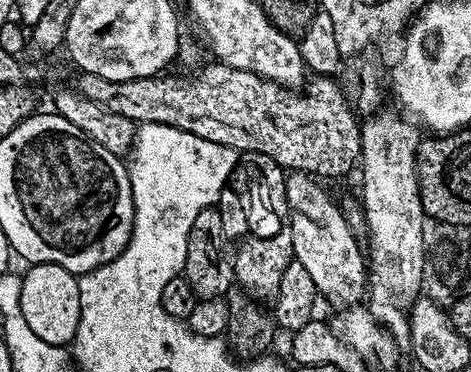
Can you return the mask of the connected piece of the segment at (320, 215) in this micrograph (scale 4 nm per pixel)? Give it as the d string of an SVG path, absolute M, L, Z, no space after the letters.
M294 171L286 174L285 192L289 202L289 222L287 226L291 229L291 241L293 242L293 258L298 259L311 273L311 281L315 281L318 292L322 296L330 295L338 299L341 305L357 305L367 295L367 255L357 244L358 236L349 227L345 219L345 211L333 204L333 199L320 187L314 176L307 175L303 171Z

